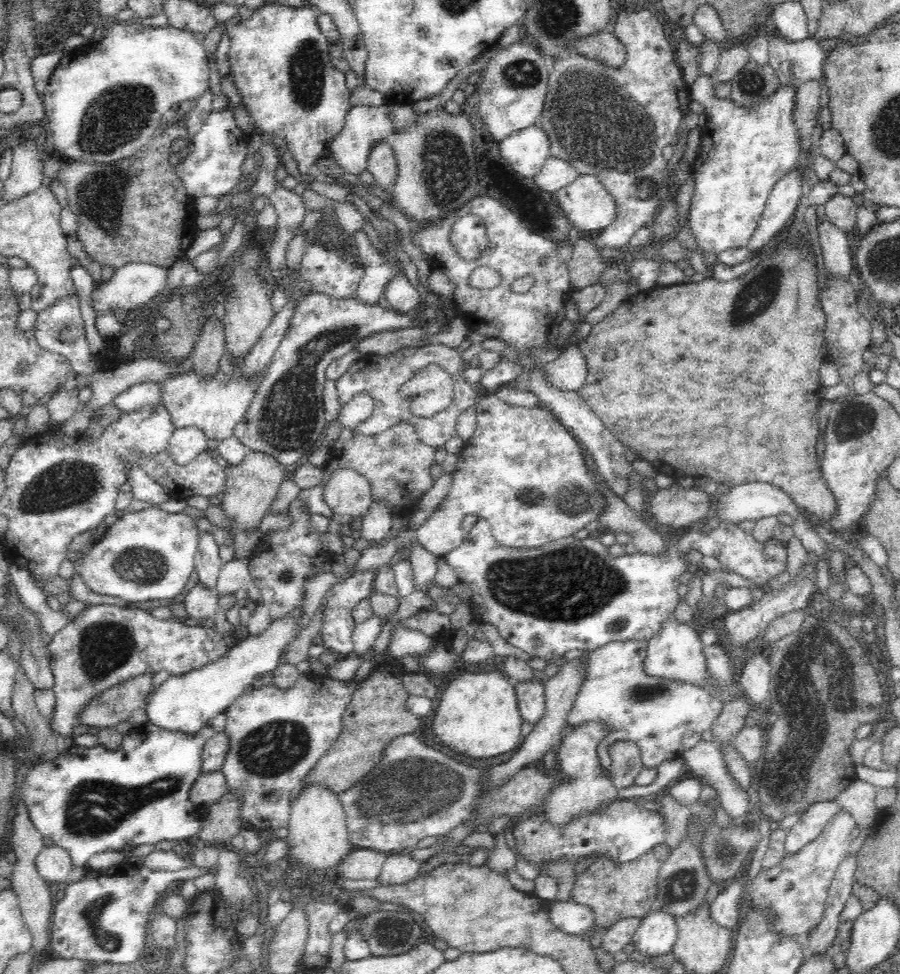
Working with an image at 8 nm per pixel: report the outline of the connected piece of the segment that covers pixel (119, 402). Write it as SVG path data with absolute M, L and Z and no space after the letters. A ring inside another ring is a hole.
M143 382L129 386L113 398L115 407L122 413L139 410L142 406L155 406L163 402L162 385L160 383Z

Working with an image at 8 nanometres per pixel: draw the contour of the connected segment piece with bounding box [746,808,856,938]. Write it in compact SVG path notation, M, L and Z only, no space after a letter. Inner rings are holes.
M843 808L843 812L834 816L829 825L810 845L793 855L786 855L780 863L767 869L761 869L756 877L746 887L746 898L752 907L766 907L769 902L773 908L776 920L774 930L784 930L786 934L793 934L796 938L800 934L808 934L825 912L826 896L830 882L839 864L848 855L851 843L851 830L856 827L850 811Z

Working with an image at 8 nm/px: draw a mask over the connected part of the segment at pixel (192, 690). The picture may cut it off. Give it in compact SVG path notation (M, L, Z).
M302 610L288 614L286 618L272 622L262 636L244 638L238 646L228 648L222 658L216 662L208 662L206 666L195 667L186 674L172 674L156 690L146 694L143 706L146 709L148 722L164 730L180 731L194 734L217 714L225 710L244 692L248 684L266 672L272 672L280 665L280 652L284 651L288 642L294 640L298 632L298 616Z

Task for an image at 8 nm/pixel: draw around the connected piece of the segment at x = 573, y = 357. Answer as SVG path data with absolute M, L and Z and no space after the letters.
M576 341L560 351L559 358L546 364L546 383L568 393L584 386L588 372L586 359Z

